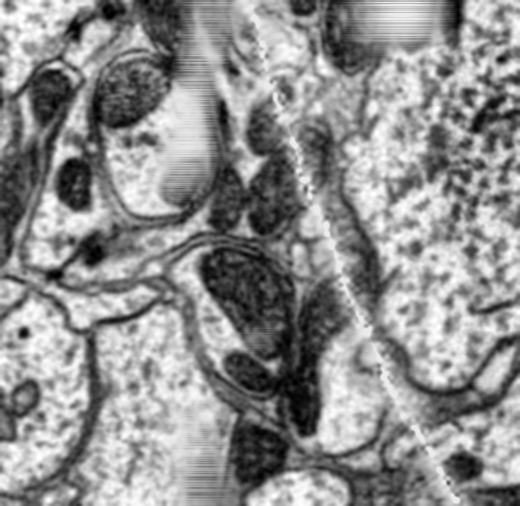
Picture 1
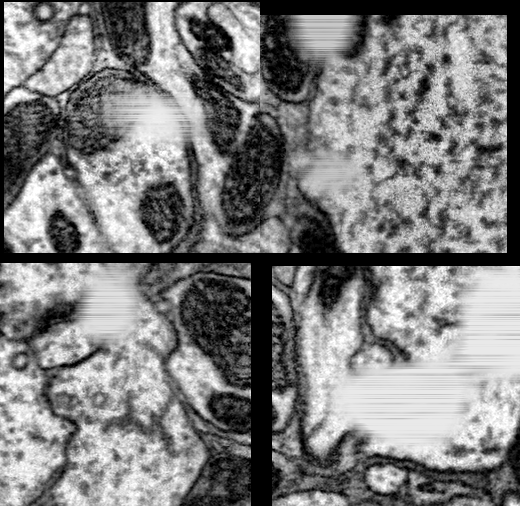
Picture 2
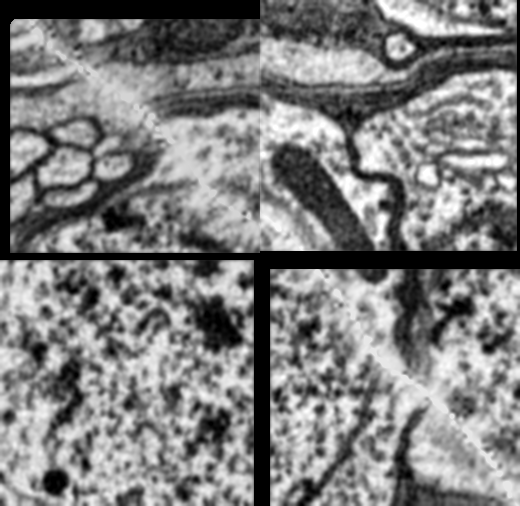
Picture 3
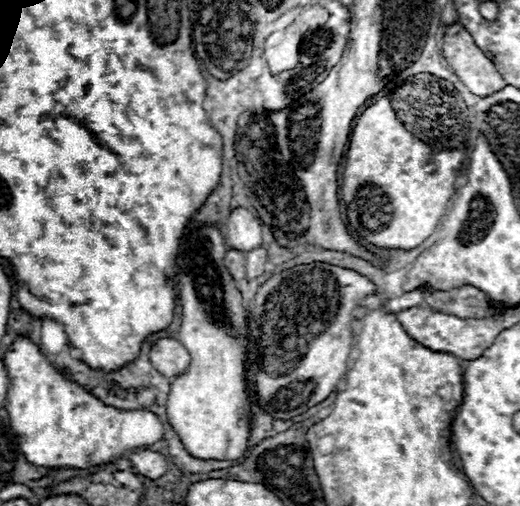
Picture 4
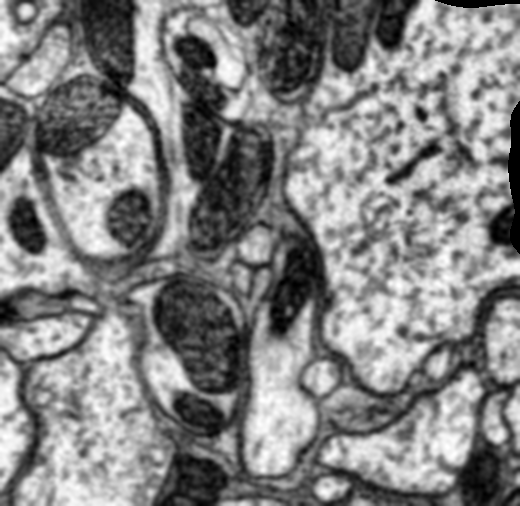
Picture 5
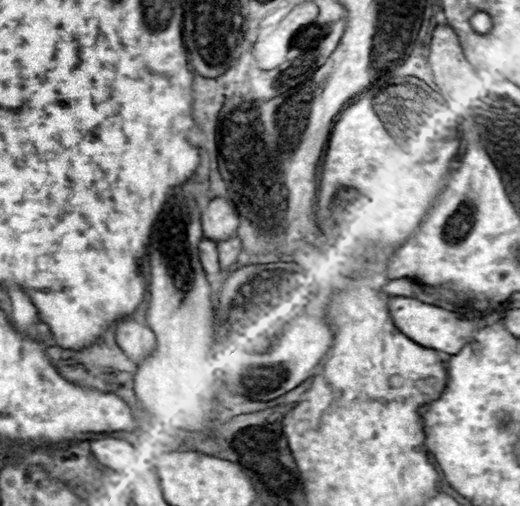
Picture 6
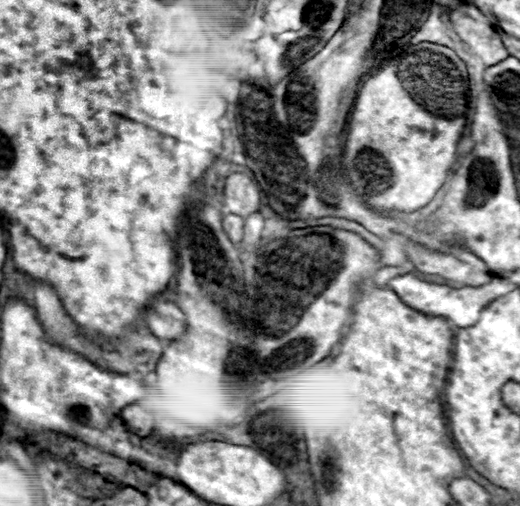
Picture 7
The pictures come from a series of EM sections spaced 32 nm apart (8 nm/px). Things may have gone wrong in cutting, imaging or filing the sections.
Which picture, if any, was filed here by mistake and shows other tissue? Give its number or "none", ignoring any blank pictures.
3

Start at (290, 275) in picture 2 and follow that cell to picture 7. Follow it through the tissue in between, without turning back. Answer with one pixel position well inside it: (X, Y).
(254, 225)

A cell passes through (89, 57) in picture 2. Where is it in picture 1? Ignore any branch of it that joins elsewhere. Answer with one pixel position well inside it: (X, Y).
(95, 33)

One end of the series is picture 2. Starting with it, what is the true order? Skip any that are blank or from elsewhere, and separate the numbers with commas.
2, 6, 5, 4, 7, 1

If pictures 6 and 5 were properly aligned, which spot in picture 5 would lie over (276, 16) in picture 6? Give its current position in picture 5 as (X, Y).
(228, 33)

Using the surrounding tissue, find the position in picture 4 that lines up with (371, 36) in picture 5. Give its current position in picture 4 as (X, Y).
(143, 9)

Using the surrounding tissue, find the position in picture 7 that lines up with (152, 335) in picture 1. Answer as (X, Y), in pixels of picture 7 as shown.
(392, 324)

